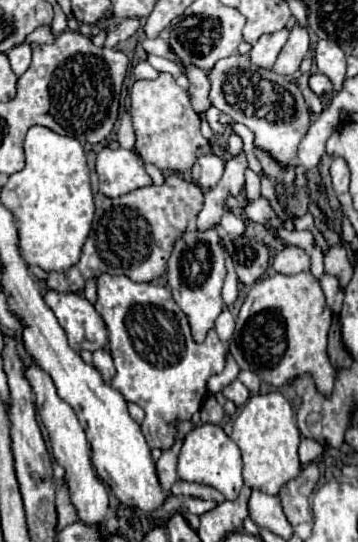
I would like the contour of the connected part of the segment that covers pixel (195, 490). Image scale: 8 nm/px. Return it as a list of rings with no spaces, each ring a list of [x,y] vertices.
[[[181,479],[171,487],[171,493],[183,495],[183,497],[195,497],[195,499],[211,499],[211,501],[217,501],[217,503],[225,501],[225,497],[217,489],[205,487],[205,485],[199,485],[199,483],[187,483],[187,481],[181,481]]]

